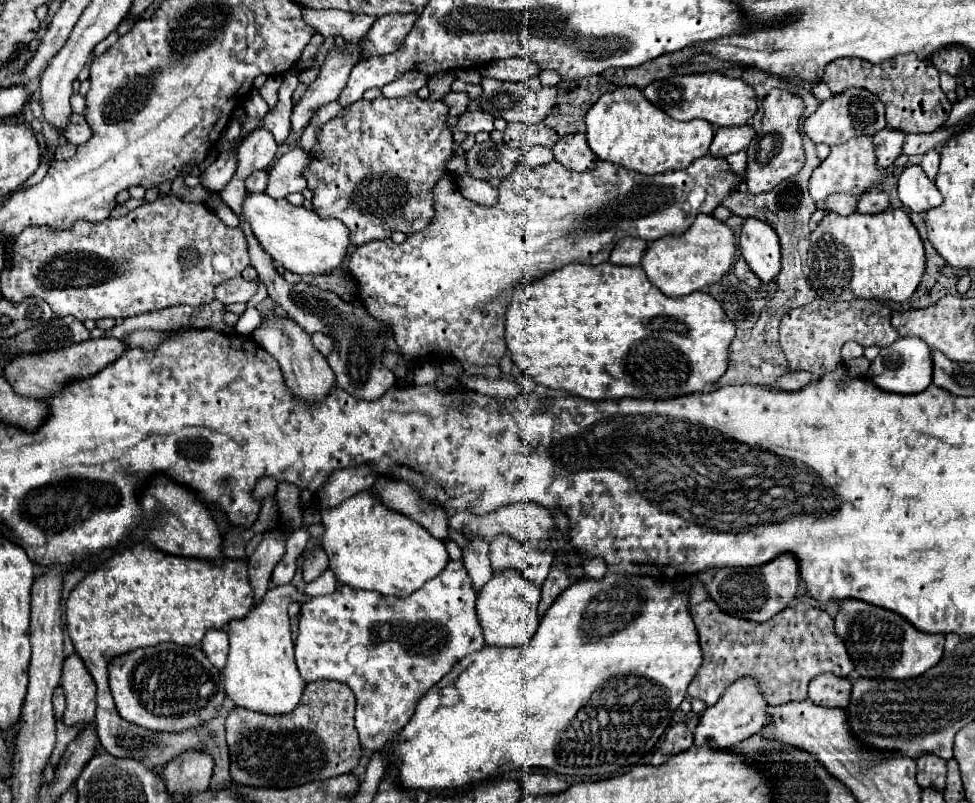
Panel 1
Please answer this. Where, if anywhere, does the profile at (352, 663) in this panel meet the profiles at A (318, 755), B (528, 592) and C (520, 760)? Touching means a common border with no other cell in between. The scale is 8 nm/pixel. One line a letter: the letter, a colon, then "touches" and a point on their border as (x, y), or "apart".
A: touches (354, 706)
B: touches (478, 618)
C: touches (437, 683)

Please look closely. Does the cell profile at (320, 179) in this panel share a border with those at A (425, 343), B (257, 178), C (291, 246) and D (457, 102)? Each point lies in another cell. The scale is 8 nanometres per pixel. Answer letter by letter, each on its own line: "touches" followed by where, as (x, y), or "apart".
A: touches (432, 206)
B: apart
C: touches (336, 219)
D: touches (448, 108)

